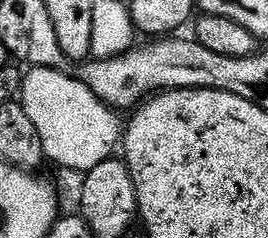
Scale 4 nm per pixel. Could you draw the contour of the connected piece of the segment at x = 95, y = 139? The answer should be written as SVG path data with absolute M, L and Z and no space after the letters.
M30 66L22 72L22 90L20 103L28 114L29 121L36 126L43 146L43 154L47 161L59 164L62 168L79 168L85 170L96 166L96 162L107 159L111 155L110 147L120 140L120 124L118 128L119 113L115 109L98 100L96 94L84 81L73 75L65 76L64 71L53 66Z

